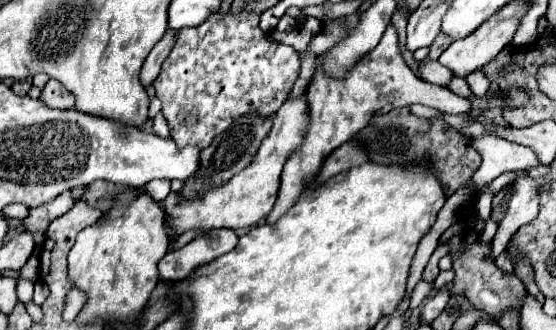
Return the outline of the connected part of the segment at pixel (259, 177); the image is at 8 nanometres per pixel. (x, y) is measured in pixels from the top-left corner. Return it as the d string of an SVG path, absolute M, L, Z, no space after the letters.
M293 98L287 100L275 114L273 114L273 128L269 136L263 140L253 164L249 164L245 170L239 172L239 176L233 176L229 182L221 184L221 188L211 188L205 190L201 196L195 196L193 200L181 200L179 204L179 192L171 192L163 200L163 210L167 216L167 232L171 238L181 236L187 230L213 230L213 228L247 228L257 224L261 218L265 218L279 192L279 178L285 166L285 160L289 154L301 144L307 128L307 100L303 98Z

